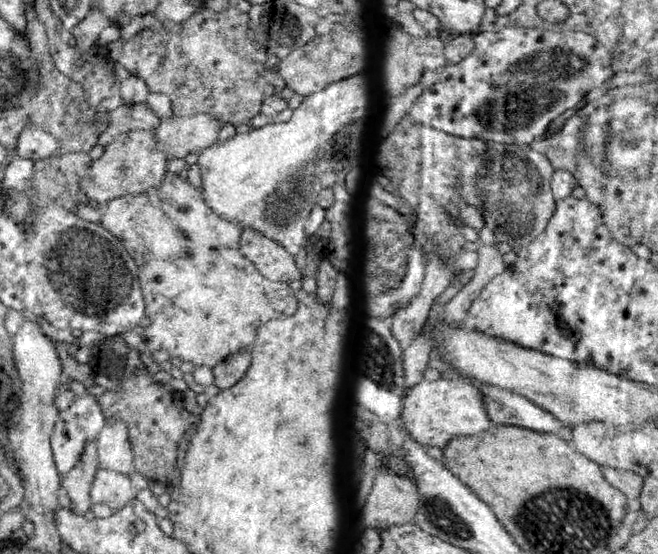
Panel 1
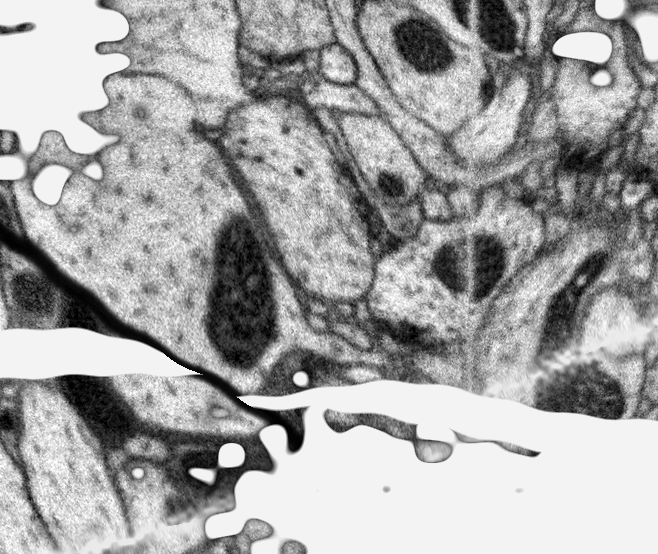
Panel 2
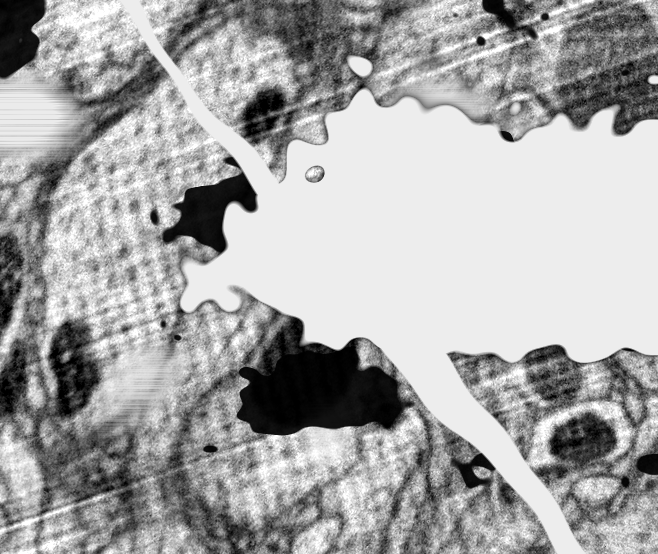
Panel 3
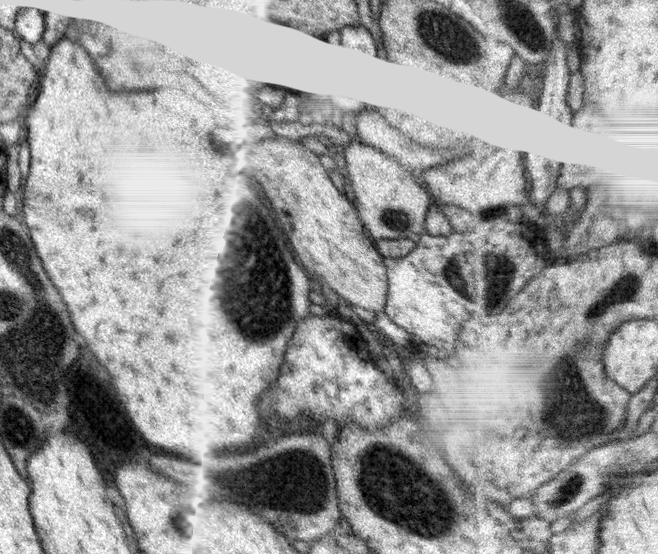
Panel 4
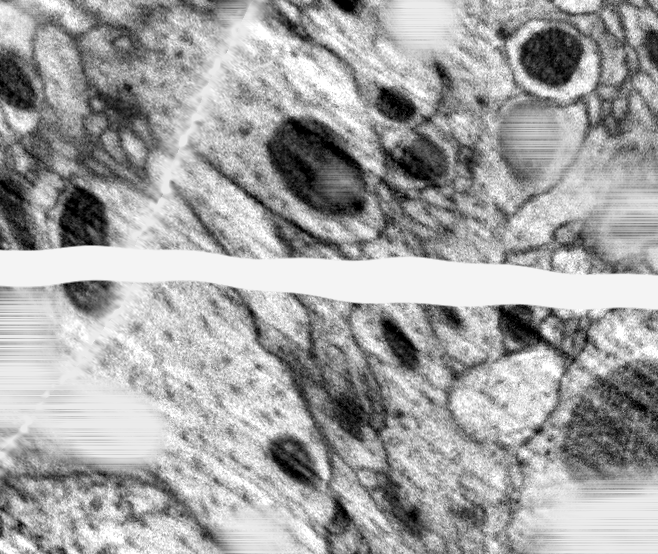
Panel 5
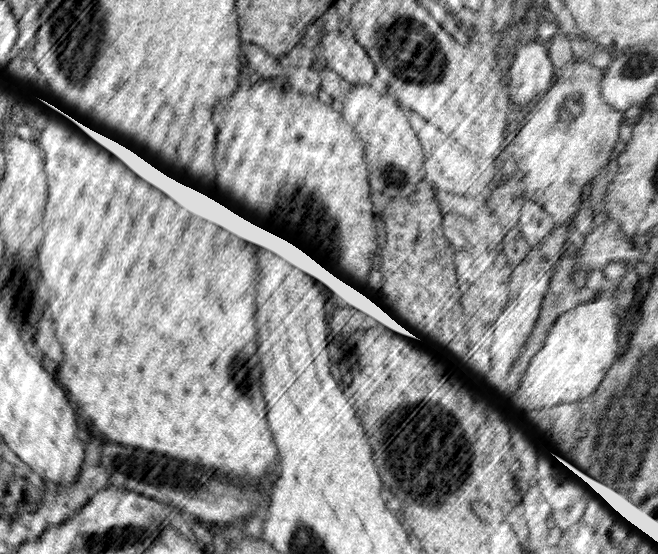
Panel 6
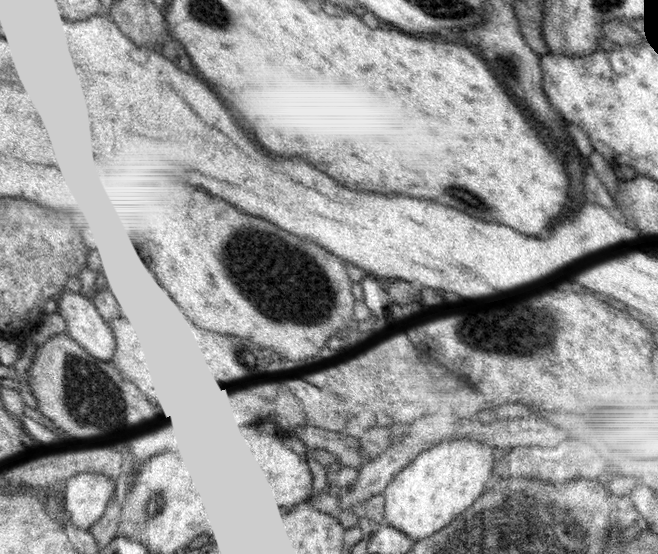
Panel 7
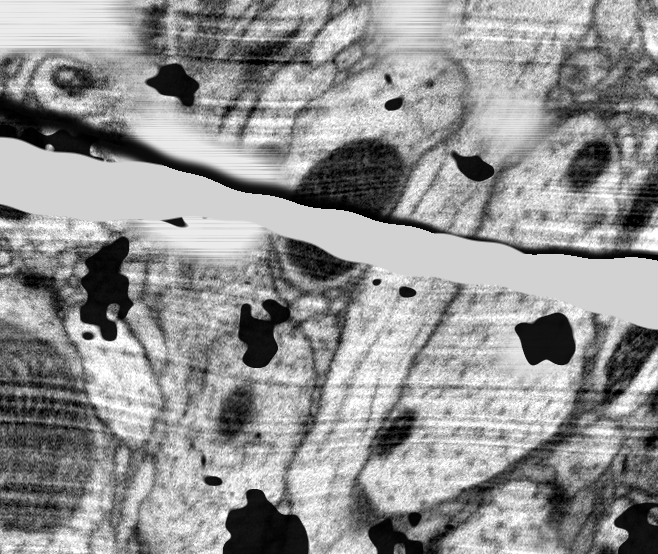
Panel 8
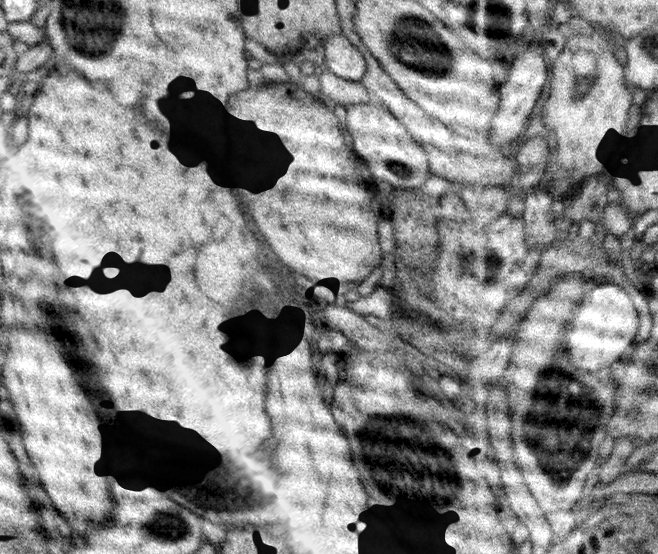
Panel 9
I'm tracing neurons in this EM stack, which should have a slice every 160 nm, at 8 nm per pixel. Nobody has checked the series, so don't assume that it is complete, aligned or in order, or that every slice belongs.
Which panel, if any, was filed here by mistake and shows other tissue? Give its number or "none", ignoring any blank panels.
1

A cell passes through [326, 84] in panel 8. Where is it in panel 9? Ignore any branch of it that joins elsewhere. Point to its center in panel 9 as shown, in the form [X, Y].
[390, 155]

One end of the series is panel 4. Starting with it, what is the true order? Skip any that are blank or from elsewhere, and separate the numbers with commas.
4, 2, 9, 6, 7, 8, 3, 5

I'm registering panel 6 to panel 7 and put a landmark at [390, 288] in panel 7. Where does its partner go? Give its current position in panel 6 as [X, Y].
[336, 310]

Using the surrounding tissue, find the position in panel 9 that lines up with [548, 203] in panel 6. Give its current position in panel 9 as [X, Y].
[545, 196]

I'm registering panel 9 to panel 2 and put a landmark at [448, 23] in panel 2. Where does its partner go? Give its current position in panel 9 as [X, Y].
[455, 27]

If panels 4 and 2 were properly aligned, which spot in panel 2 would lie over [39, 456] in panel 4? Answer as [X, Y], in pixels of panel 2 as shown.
[38, 446]

